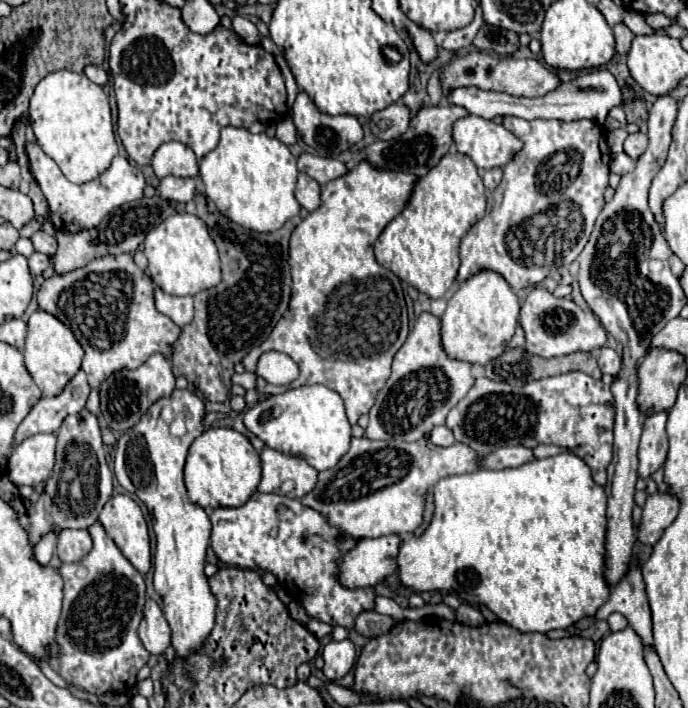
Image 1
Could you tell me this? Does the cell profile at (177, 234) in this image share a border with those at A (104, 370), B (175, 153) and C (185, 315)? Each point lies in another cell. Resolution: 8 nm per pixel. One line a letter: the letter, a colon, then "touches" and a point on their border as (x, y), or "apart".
A: touches (149, 276)
B: apart
C: touches (169, 293)

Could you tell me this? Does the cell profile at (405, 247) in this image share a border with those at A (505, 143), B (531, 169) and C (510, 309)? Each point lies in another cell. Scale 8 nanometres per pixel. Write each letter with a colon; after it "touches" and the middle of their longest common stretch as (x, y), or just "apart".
A: touches (470, 158)
B: touches (466, 232)
C: touches (451, 291)

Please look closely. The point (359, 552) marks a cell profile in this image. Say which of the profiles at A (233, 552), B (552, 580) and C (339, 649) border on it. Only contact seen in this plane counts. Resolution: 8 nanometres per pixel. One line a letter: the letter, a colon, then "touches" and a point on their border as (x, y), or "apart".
A: touches (337, 577)
B: touches (396, 554)
C: apart

